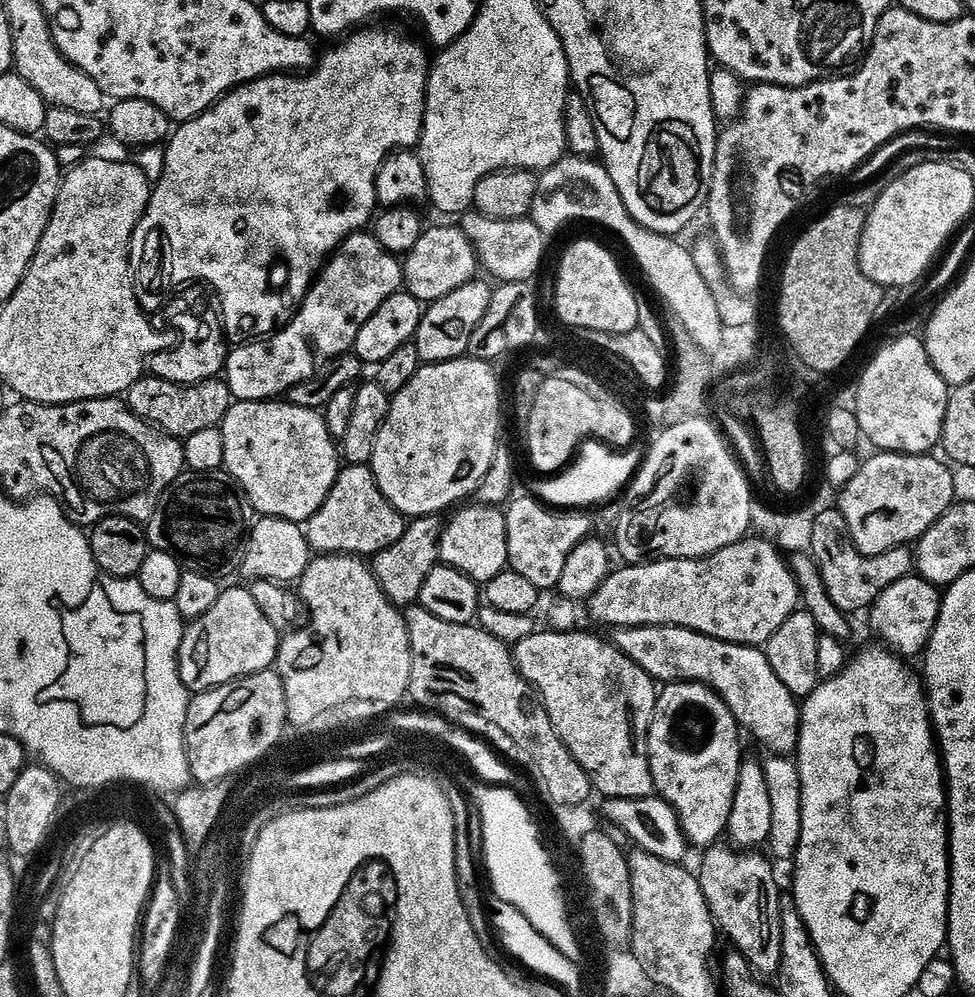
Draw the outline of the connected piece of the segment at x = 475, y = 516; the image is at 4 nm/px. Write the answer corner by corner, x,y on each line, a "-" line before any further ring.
473,503
473,508
469,506
461,507
451,513
452,521
443,525
440,534
440,558
445,564
449,564
454,570
466,574
471,580
475,580
477,585
489,584
498,574
502,574
508,568
508,543
506,542
506,515
499,507
490,504

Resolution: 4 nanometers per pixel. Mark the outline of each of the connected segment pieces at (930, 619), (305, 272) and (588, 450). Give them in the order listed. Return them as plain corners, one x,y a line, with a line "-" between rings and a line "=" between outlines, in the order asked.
919,574
898,578
894,586
882,590
867,613
872,632
880,639
877,641
891,646
901,657
919,657
934,634
934,626
938,626
938,614
942,610
943,601
941,589
929,580
923,580
=
365,26
343,37
339,42
333,43
336,45
325,56
323,53
319,57
315,67
303,74
264,76
260,80
252,80
249,84
241,84
240,87
232,89
227,96
221,96
201,116
183,121
173,131
164,148
166,170
162,174
162,178
155,181
152,201
148,204
148,211
140,219
140,228
143,231
148,231
148,237
144,240
144,249
140,252
140,264
138,260
138,271
135,273
134,279
137,286
136,297
145,312
155,314
160,307
163,309
169,303
173,293
185,286
192,286
197,282
201,285
209,284
216,291
217,298
220,299
218,308
222,313
222,323
229,337
267,338
273,335
273,331
268,326
264,328
264,320
256,318
258,310
256,294
258,294
260,306
268,304
268,308
282,308
287,311
282,317
278,314
272,320
272,326
275,330
284,328
292,321
293,315
289,312
289,301
285,297
275,296
281,291
281,282
268,284
264,278
264,286
256,286
256,244
260,244
260,252
264,252
264,256
260,256
260,260
268,260
268,256
275,248
280,248
280,252
284,252
284,256
288,256
288,260
292,260
294,266
294,274
290,277
292,292
297,298
303,298
307,296
308,289
314,283
314,274
321,271
327,258
333,255
336,249
353,233
369,227
378,208
376,175
379,174
380,168
387,162
389,156
415,149
420,143
420,135
424,129
424,111
428,97
428,74
430,71
430,56
428,60
427,52
429,49
423,43
420,45
416,40
403,40
402,37
396,36
396,32
392,28
376,27
=
589,442
579,449
572,463
559,474
540,478
534,489
535,495
556,510
576,510
584,506
580,504
600,504
610,499
619,488
627,489
632,483
642,460
630,453
628,450
613,450
603,442

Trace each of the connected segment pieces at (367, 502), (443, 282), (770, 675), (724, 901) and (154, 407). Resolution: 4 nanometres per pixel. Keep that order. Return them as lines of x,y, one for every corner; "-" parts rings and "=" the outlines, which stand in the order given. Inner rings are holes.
348,464
341,467
338,478
322,506
306,522
309,545
320,554
343,554
361,558
375,558
382,550
394,546
394,532
405,530
398,522
382,520
372,506
382,508
387,498
378,500
382,490
371,467
367,464
=
425,227
422,238
418,238
418,246
403,257
404,282
403,287
414,298
425,305
433,304
438,298
446,298
450,290
458,290
458,286
466,286
466,282
477,279
478,261
476,251
466,238
463,227
432,228
=
673,624
646,626
645,628
618,628
611,633
611,643
657,682
692,680
696,684
707,684
726,702
734,714
736,723
745,733
748,732
760,744
769,748
772,756
791,757
800,747
800,709
801,701
778,679
778,674
768,661
767,651
751,644
731,644
718,638
710,638
689,628
679,628
=
709,847
703,853
704,861
698,871
702,894
712,912
713,921
723,935
724,932
728,935
731,947
748,959
752,969
761,977
775,977
782,962
782,891
774,884
773,861
767,855
759,856
761,853
756,850
720,847
=
148,374
128,389
126,403
132,413
150,424
155,424
161,432
177,438
186,438
190,434
198,434
198,430
219,428
230,410
233,398
227,383
219,379
210,380
207,384
185,386

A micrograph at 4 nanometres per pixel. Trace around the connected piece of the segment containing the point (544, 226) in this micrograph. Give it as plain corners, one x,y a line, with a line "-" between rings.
568,154
552,168
543,169
538,176
538,190
534,194
530,219
536,223
538,230
542,230
545,238
558,235
571,220
605,224
614,235
624,239
625,246
632,251
637,266
644,271
653,290
680,319
679,327
689,332
701,351
708,354
710,349
716,348
716,344
725,344
726,321
720,313
720,300
706,278
698,274
691,251
687,247
684,249
679,239
642,227
626,210
622,194
618,194
618,186
614,186
614,178
610,178
599,159

